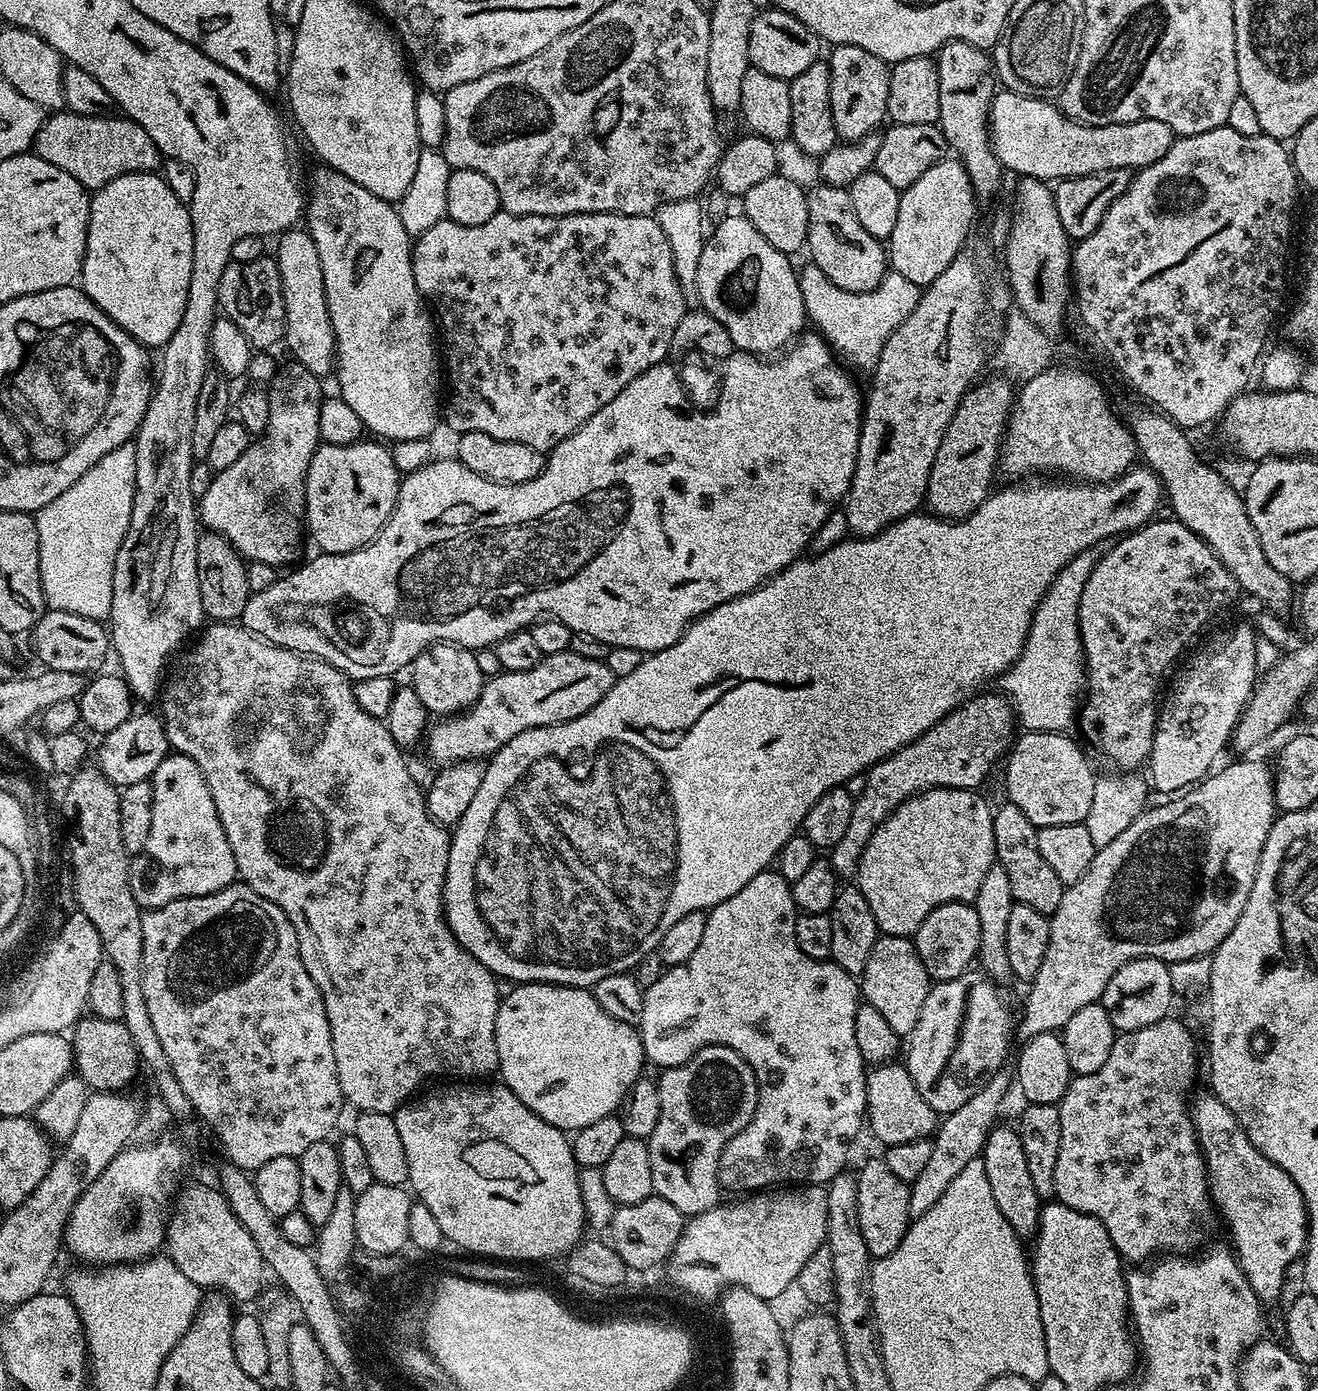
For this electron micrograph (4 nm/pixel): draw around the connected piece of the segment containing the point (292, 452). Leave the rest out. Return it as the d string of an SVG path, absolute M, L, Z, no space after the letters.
M295 362L287 363L281 363L277 367L274 378L266 386L268 401L270 402L270 418L268 419L266 430L259 438L253 439L249 443L248 449L242 454L242 458L238 458L238 462L226 466L226 470L215 473L210 482L210 490L206 490L206 494L202 494L198 498L198 520L207 531L216 532L219 536L225 536L240 551L240 555L244 557L245 561L256 561L275 566L282 566L282 564L288 563L288 565L291 565L293 563L291 560L300 552L300 532L302 536L302 517L304 515L304 483L306 482L306 474L310 466L310 458L314 458L317 448L322 443L320 431L318 430L318 410L320 409L320 401L322 399L322 393L320 393L321 377L315 376L310 370L306 370L306 366Z

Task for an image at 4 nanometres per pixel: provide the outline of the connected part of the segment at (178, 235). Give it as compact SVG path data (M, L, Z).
M131 172L122 174L114 178L105 188L95 189L91 197L90 218L88 219L88 241L84 251L84 264L80 268L78 277L85 294L103 310L108 317L114 321L126 334L130 334L145 348L149 350L163 349L164 343L178 330L182 322L182 314L186 310L186 298L188 297L188 287L190 286L190 266L194 262L194 234L192 233L192 213L189 205L183 204L175 194L170 191L170 186L166 186L163 175L156 172Z

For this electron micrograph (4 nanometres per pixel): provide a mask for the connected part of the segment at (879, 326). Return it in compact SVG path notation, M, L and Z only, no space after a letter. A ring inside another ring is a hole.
M811 262L805 264L804 269L802 267L799 269L798 275L804 314L811 327L823 336L828 347L845 365L853 369L875 368L882 354L882 346L886 346L886 338L890 338L890 334L894 334L894 330L898 330L898 326L906 322L910 310L918 306L921 285L889 270L884 273L882 282L878 282L878 286L874 286L872 290L865 292L842 290L842 286L834 286L834 282L830 282L830 278L826 278L826 274L822 274L822 270L818 270L816 264Z

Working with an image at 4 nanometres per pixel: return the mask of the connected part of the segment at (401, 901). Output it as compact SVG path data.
M240 622L209 623L195 637L194 643L179 657L179 660L180 665L176 668L176 688L165 687L158 696L158 705L160 704L158 712L164 721L169 749L173 753L190 758L194 762L194 766L198 766L198 770L202 770L202 778L206 778L206 786L210 790L210 798L214 798L214 810L218 810L218 818L222 822L222 830L226 830L226 842L230 842L230 850L234 854L234 862L236 863L236 871L239 879L243 883L248 884L250 890L254 890L262 898L274 902L274 906L278 906L278 910L282 910L282 914L286 914L286 918L290 918L290 922L294 926L296 937L298 938L302 962L306 966L310 978L314 978L314 986L318 986L318 990L322 994L322 1002L326 1006L326 1018L330 1022L330 1042L334 1046L334 1066L338 1070L338 1086L342 1090L345 1101L351 1107L353 1104L356 1107L355 1111L357 1113L377 1112L378 1114L392 1114L395 1113L396 1109L401 1108L403 1104L413 1099L425 1087L423 1084L427 1080L434 1079L435 1076L460 1076L456 1078L491 1077L488 1075L491 1072L493 1075L500 1066L498 1062L498 1046L496 1045L496 1015L500 1009L502 991L500 992L499 986L496 985L499 984L497 977L492 975L492 971L489 968L482 966L482 962L478 962L478 958L474 958L460 945L458 938L454 938L448 921L444 919L444 879L446 878L446 866L450 858L452 838L449 829L443 824L436 823L432 819L432 815L428 813L425 789L423 787L419 788L416 785L416 780L412 777L412 772L408 769L407 762L404 761L405 753L394 742L394 738L390 738L388 725L383 720L375 720L370 714L366 714L366 710L362 710L362 706L358 706L358 702L354 698L354 690L352 689L353 681L345 676L343 672L340 672L334 666L330 666L324 660L316 659L315 656L305 656L303 652L295 652L289 648L272 644L266 637L250 631Z

